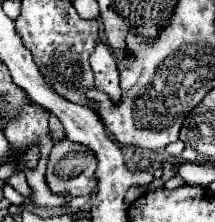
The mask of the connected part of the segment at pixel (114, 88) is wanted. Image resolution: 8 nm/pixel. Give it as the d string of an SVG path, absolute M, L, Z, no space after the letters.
M99 42L91 54L91 68L95 72L95 88L105 92L115 104L119 104L121 78L119 78L119 70L117 70L117 60L103 42Z

